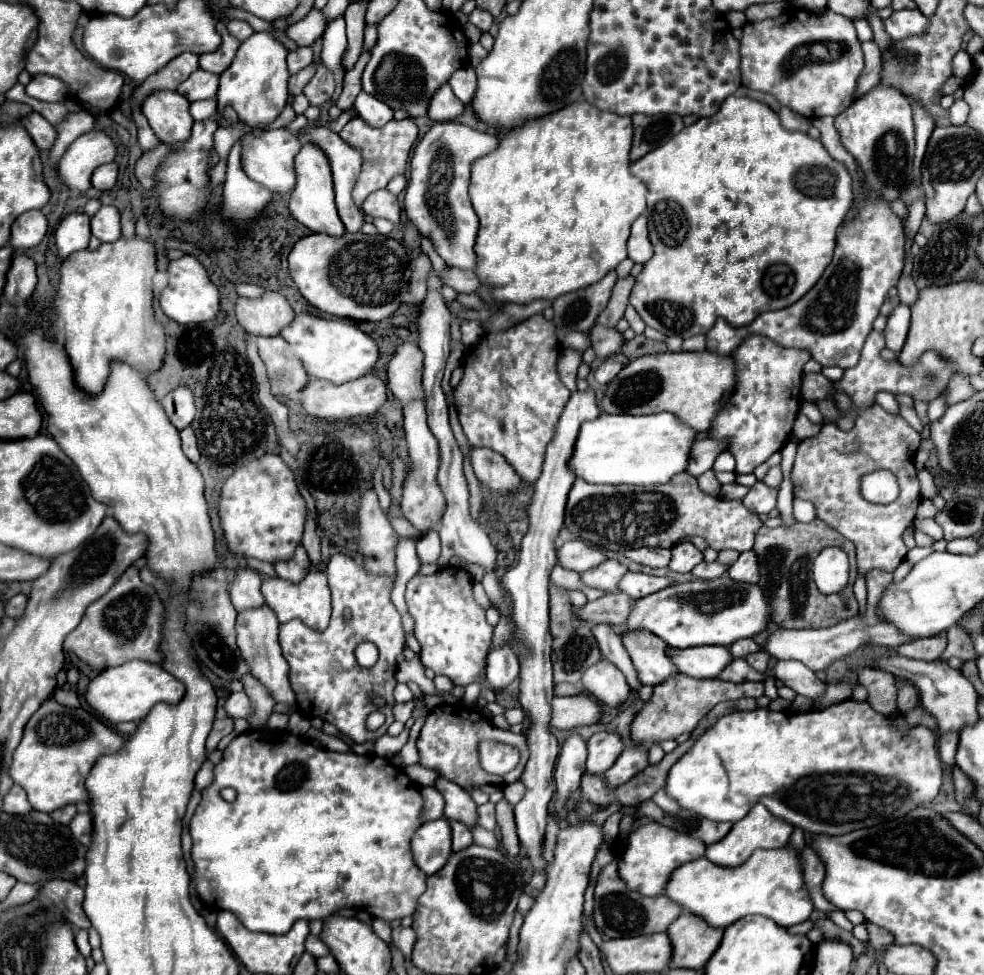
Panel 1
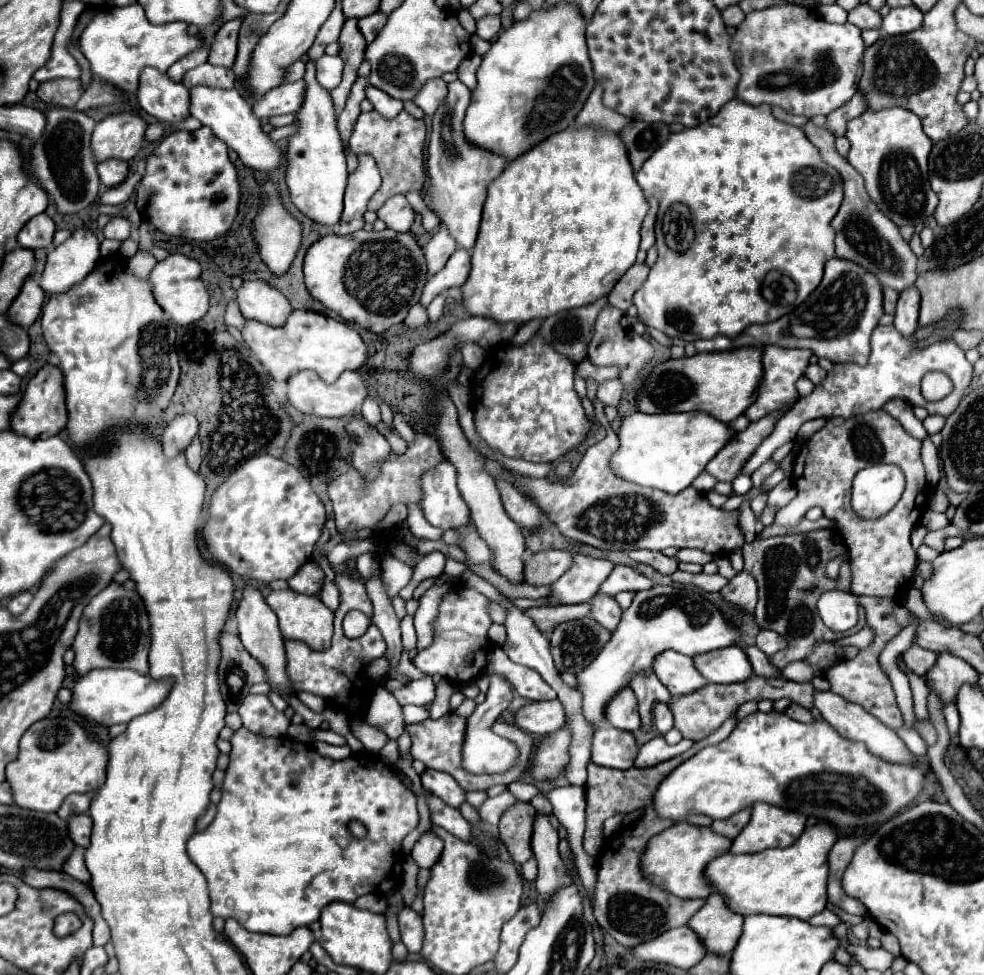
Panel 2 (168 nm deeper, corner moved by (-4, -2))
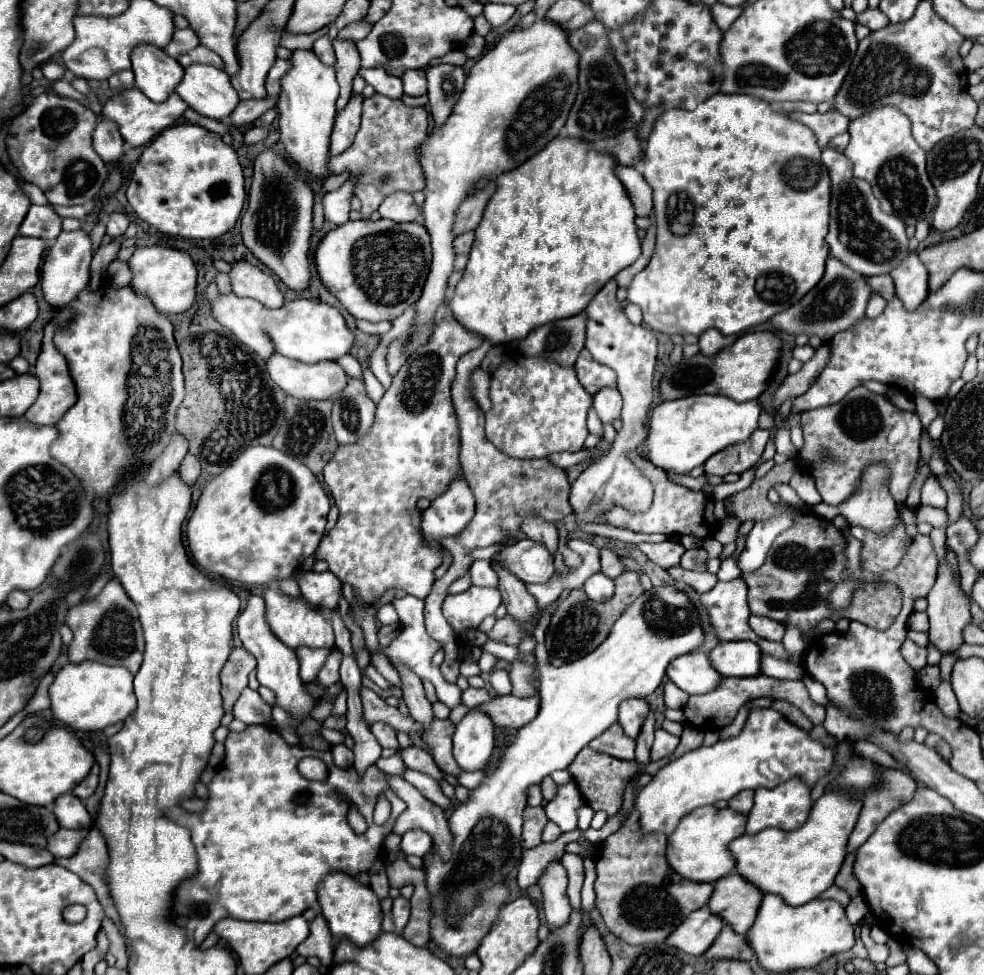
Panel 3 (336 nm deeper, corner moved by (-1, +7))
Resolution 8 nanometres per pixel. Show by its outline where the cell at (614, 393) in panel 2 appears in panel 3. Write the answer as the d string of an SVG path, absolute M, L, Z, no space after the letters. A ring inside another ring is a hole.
M603 387L593 397L593 407L599 413L599 419L603 423L613 423L613 419L619 417L621 411L621 393L617 387Z

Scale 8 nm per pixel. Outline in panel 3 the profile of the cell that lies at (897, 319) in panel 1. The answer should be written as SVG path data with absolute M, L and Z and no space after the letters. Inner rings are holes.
M913 253L903 259L903 263L895 267L895 271L891 271L891 277L895 281L895 293L903 301L903 307L907 311L915 311L929 295L927 269Z

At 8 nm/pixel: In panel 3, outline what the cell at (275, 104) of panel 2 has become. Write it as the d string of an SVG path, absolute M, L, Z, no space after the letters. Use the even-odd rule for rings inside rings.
M263 97L263 99L249 99L249 101L241 101L237 105L237 109L231 115L231 123L233 125L243 125L243 123L253 123L257 121L267 109L277 105L277 97Z

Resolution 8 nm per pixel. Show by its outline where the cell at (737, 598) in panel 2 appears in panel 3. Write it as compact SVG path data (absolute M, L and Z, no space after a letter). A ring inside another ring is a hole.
M735 579L735 581L719 581L711 591L701 595L701 601L709 613L709 619L713 623L715 633L719 635L721 641L753 641L758 644L763 653L773 655L774 657L787 660L787 654L781 642L771 642L757 637L751 627L749 627L749 617L751 617L751 609L749 609L749 601L747 601L747 585L743 579Z

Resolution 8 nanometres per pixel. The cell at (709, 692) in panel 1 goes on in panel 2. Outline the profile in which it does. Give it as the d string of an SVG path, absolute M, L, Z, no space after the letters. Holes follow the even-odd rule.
M752 676L746 682L736 682L736 684L706 684L706 688L700 688L698 692L674 698L670 710L674 714L674 726L682 732L684 738L702 740L710 736L714 730L718 730L724 724L724 720L728 720L738 710L740 704L750 700L758 702L758 700L780 700L780 698L788 698L794 704L800 704L806 710L810 710L814 708L814 686L790 682L786 678Z

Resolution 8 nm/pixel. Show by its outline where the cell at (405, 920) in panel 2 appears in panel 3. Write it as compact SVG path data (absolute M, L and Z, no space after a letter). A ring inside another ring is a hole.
M405 897L393 899L393 921L395 921L395 933L401 935L409 921L409 901Z

